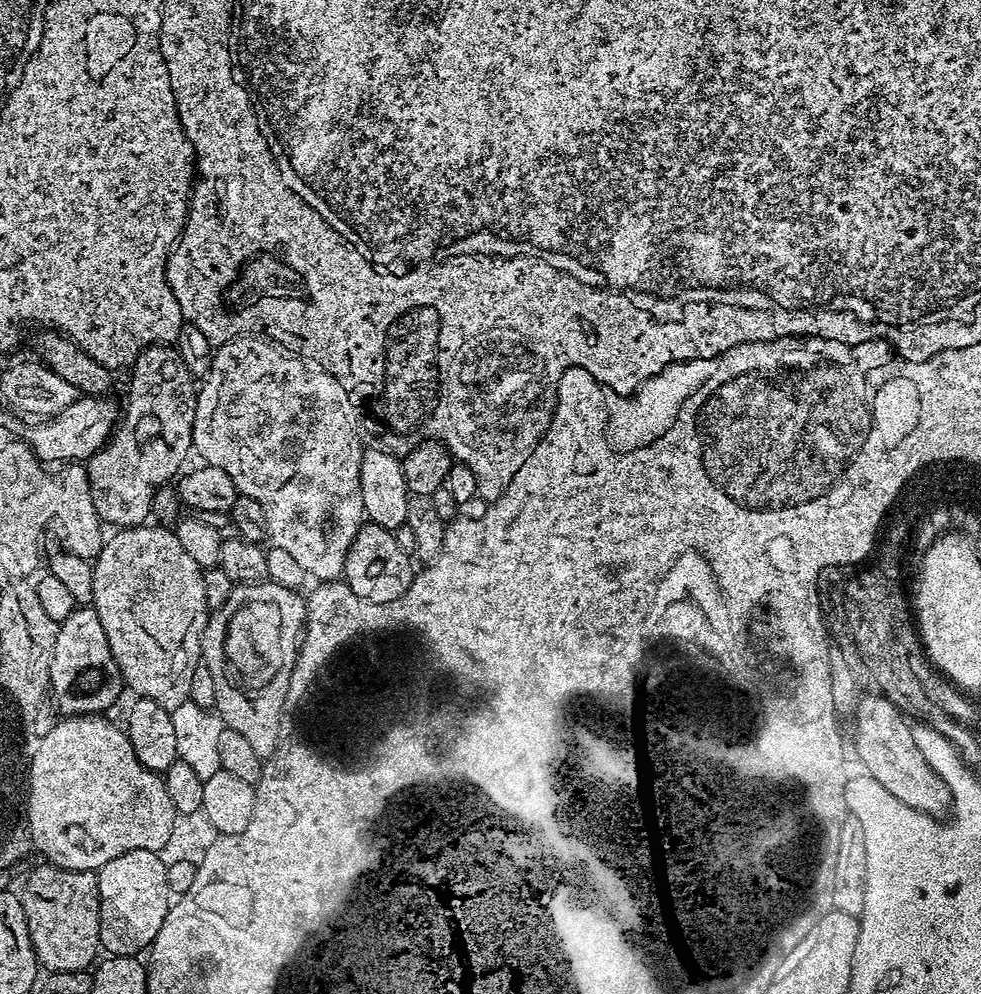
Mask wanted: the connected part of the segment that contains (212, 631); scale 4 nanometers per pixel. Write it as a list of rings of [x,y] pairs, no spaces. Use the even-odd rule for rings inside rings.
[[[273,582],[236,584],[220,609],[213,611],[204,627],[200,647],[202,663],[210,668],[217,690],[215,711],[225,725],[243,734],[261,758],[270,758],[282,743],[280,723],[284,720],[284,703],[288,688],[293,687],[292,671],[300,657],[300,647],[306,631],[308,609],[303,595],[295,588]]]

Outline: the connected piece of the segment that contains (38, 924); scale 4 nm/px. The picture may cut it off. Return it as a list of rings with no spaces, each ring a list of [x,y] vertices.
[[[47,862],[41,863],[41,865],[41,868],[36,868],[29,874],[28,885],[25,886],[24,892],[22,891],[24,913],[30,926],[30,936],[32,938],[32,945],[36,951],[36,959],[41,969],[48,974],[54,972],[88,972],[97,963],[98,957],[102,952],[100,947],[100,895],[98,894],[96,872],[79,872],[78,870],[70,870],[69,868],[58,868],[56,865]]]

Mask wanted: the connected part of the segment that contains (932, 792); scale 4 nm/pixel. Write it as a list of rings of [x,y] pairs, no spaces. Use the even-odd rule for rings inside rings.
[[[877,695],[877,700],[861,699],[855,705],[856,725],[852,728],[850,744],[856,747],[856,756],[867,775],[874,777],[878,783],[898,802],[906,802],[919,812],[928,816],[943,817],[951,809],[952,795],[942,782],[942,778],[922,758],[918,746],[914,746],[912,724],[899,709],[891,704],[884,695]]]

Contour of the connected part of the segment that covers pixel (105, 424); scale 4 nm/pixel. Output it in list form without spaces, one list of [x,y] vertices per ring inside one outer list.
[[[81,395],[56,416],[40,418],[29,423],[32,425],[22,432],[23,439],[27,440],[34,454],[42,462],[86,462],[108,443],[108,437],[112,435],[118,423],[118,408],[108,399],[107,395]]]

